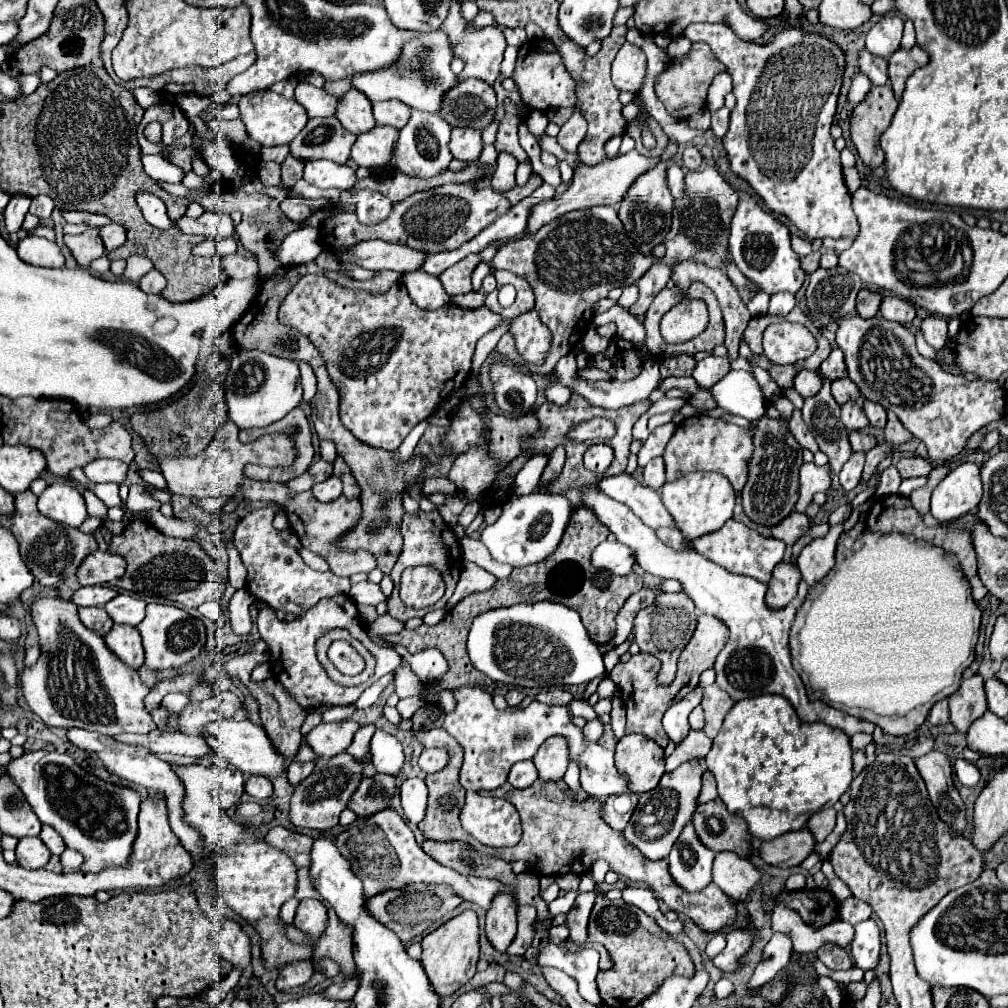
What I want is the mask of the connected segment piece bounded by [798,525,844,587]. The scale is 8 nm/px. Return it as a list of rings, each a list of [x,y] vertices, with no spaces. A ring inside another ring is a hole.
[[[834,525],[826,533],[826,537],[814,539],[802,549],[798,557],[798,569],[810,587],[820,579],[824,579],[826,573],[834,567],[836,541],[842,535],[842,531],[844,531],[844,525]]]

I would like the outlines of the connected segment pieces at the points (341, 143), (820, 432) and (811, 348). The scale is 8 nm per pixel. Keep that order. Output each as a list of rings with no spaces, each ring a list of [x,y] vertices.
[[[336,117],[310,119],[290,143],[290,155],[300,161],[328,159],[344,165],[350,159],[350,147],[356,135],[342,129]]]
[[[824,377],[822,391],[804,401],[802,417],[804,423],[814,431],[820,451],[828,455],[828,467],[838,475],[842,465],[850,459],[852,447],[848,441],[848,431],[840,421],[840,405],[830,395],[828,377]]]
[[[776,323],[764,331],[764,353],[774,365],[788,365],[808,359],[816,351],[814,335],[798,323]]]

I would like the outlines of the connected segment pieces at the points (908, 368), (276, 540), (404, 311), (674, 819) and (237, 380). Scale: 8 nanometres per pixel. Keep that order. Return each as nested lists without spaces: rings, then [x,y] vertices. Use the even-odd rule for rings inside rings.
[[[848,315],[840,317],[838,331],[836,331],[836,343],[844,353],[848,377],[856,381],[856,385],[862,391],[862,399],[872,399],[880,403],[884,409],[890,409],[896,413],[896,417],[902,421],[902,425],[920,439],[932,461],[948,461],[964,451],[968,439],[982,427],[986,427],[992,421],[998,421],[1006,413],[1006,401],[1004,401],[1004,387],[1000,387],[998,381],[978,379],[968,381],[964,377],[948,375],[938,367],[938,363],[924,359],[914,345],[914,333],[906,329],[900,323],[886,321],[884,317],[876,315],[872,319],[862,319],[860,315]]]
[[[268,505],[268,507],[248,513],[238,523],[238,529],[232,537],[242,557],[242,563],[248,571],[248,577],[246,577],[248,593],[252,593],[258,601],[264,601],[272,609],[282,609],[286,613],[306,613],[310,607],[314,607],[324,597],[348,595],[350,579],[336,577],[332,571],[320,573],[320,571],[310,569],[302,561],[300,553],[288,547],[288,543],[280,537],[280,533],[272,525],[274,515],[278,511],[282,511],[282,505]]]
[[[306,275],[282,301],[280,323],[298,329],[318,347],[332,383],[342,391],[340,419],[344,427],[370,447],[396,451],[414,425],[428,419],[452,389],[462,387],[470,375],[476,341],[488,329],[500,325],[500,317],[486,307],[464,309],[452,303],[434,311],[420,309],[402,283],[382,295],[374,295],[364,289],[344,289],[324,275]]]
[[[702,757],[690,759],[690,761],[682,763],[670,775],[664,775],[656,789],[640,795],[638,805],[630,817],[630,823],[624,829],[624,837],[634,847],[638,847],[646,859],[652,859],[652,861],[666,859],[668,853],[672,851],[672,845],[680,837],[680,829],[684,829],[684,825],[688,825],[688,821],[692,821],[696,805],[698,805],[698,795],[702,789],[704,771],[706,771],[706,765],[704,765]]]
[[[262,351],[236,353],[230,359],[230,369],[226,377],[226,407],[228,419],[238,425],[238,429],[266,427],[274,421],[286,417],[302,399],[302,387],[298,383],[300,369],[298,363],[268,355]]]

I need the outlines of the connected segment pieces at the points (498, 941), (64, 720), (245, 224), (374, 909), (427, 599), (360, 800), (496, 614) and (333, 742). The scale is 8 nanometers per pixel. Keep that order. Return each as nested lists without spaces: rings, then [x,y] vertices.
[[[498,895],[486,915],[486,937],[490,945],[500,953],[506,953],[516,935],[516,903],[512,899],[514,897]]]
[[[46,597],[38,599],[32,605],[32,619],[40,633],[40,647],[42,655],[38,662],[24,669],[20,675],[22,693],[30,705],[30,709],[42,717],[42,721],[48,727],[80,727],[88,731],[98,731],[106,735],[118,735],[118,733],[136,733],[136,735],[148,735],[156,729],[152,715],[146,711],[144,697],[150,693],[150,687],[146,687],[138,671],[124,665],[104,643],[102,637],[98,637],[94,631],[86,629],[78,621],[78,607],[72,601],[64,601],[58,597]]]
[[[225,191],[221,194],[210,192],[200,193],[200,195],[198,195],[198,193],[194,193],[194,195],[190,195],[188,199],[194,201],[194,203],[200,203],[206,211],[212,211],[212,213],[232,213],[232,211],[240,211],[242,213],[242,220],[241,223],[235,226],[235,231],[242,245],[256,255],[259,275],[262,275],[262,277],[270,277],[270,275],[280,267],[280,263],[272,257],[272,249],[276,249],[276,245],[280,245],[280,241],[284,241],[288,233],[296,231],[298,225],[296,225],[294,221],[290,221],[290,219],[283,214],[279,202],[276,199],[264,193],[254,193],[248,196],[248,194],[245,193],[234,193],[232,191]]]
[[[408,885],[404,889],[388,889],[368,901],[368,911],[388,929],[392,929],[400,941],[406,945],[418,935],[422,935],[432,923],[440,923],[444,915],[464,903],[462,897],[452,893],[448,885]]]
[[[434,565],[408,567],[402,573],[400,597],[412,609],[432,607],[445,592],[441,572]]]
[[[378,773],[374,779],[362,779],[356,793],[348,801],[348,809],[356,813],[356,817],[364,819],[372,813],[378,813],[386,807],[390,797],[394,795],[394,777]]]
[[[522,603],[492,609],[474,619],[468,635],[472,665],[494,679],[516,687],[582,685],[604,673],[602,653],[588,637],[580,615],[560,603]]]
[[[350,719],[336,723],[320,723],[304,737],[304,741],[312,747],[316,755],[330,759],[338,753],[344,753],[350,747],[352,737],[358,729],[360,725]]]

